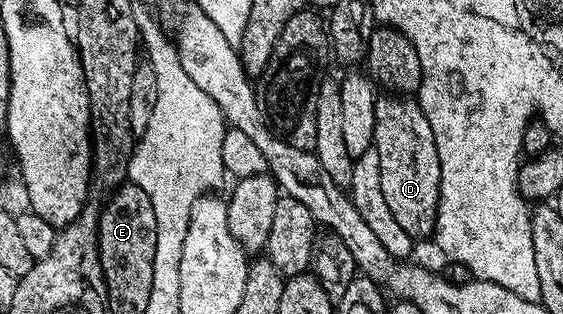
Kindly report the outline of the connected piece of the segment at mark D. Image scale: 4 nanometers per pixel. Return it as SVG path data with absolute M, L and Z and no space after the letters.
M378 95L375 102L375 134L372 147L379 154L379 183L383 185L383 199L387 201L391 214L395 214L395 222L399 222L399 226L403 226L403 230L407 230L407 234L412 236L414 241L421 242L424 236L432 237L437 226L441 171L435 134L431 134L431 122L427 122L427 114L421 109L420 103L404 96Z

